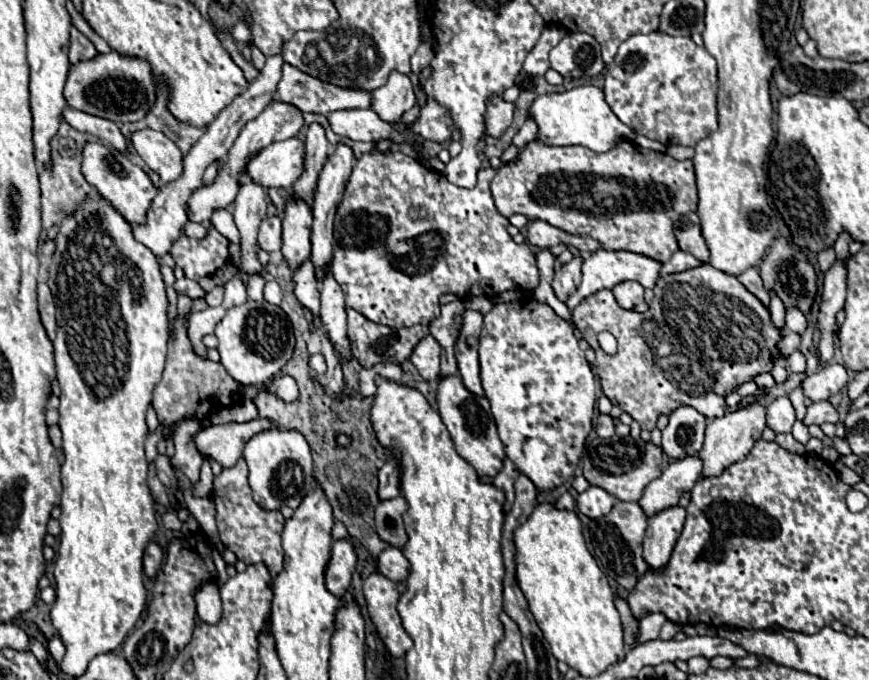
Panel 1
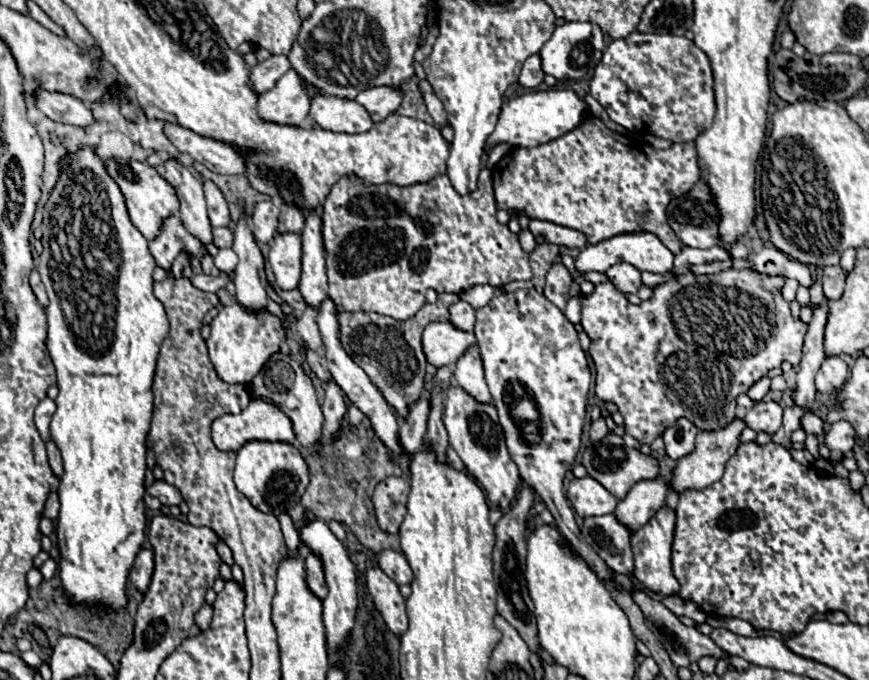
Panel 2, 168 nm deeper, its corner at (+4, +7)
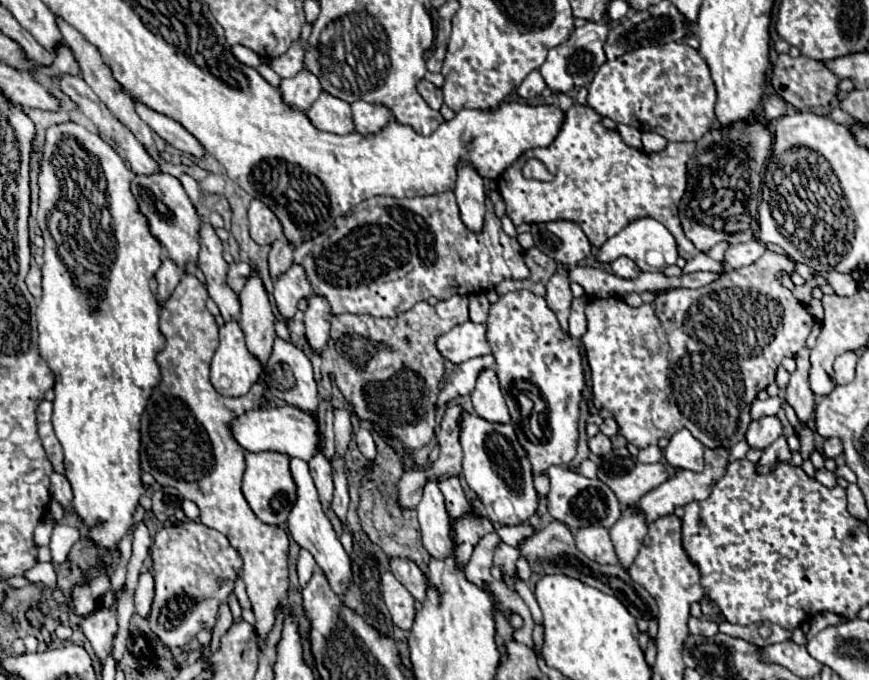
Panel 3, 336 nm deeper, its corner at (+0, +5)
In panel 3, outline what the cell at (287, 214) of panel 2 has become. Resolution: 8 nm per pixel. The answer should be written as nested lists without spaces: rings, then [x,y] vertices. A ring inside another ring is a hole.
[[[279,238],[271,252],[269,252],[269,272],[275,278],[277,274],[285,272],[293,264],[293,250],[295,246],[291,242],[285,242],[285,238]]]

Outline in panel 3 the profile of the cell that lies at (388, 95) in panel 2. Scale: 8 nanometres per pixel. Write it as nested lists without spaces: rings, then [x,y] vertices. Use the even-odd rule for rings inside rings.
[[[365,100],[353,102],[351,108],[353,108],[355,130],[363,136],[365,134],[375,134],[377,130],[381,130],[393,118],[393,114],[389,114],[387,106],[371,104],[371,102],[365,102]]]

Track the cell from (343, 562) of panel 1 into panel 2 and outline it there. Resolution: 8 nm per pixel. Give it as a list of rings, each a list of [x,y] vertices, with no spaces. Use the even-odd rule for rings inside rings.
[[[309,554],[309,556],[305,558],[305,574],[307,574],[305,578],[307,578],[309,590],[311,590],[317,598],[325,600],[327,588],[325,588],[325,580],[323,580],[323,572],[321,572],[321,560],[317,560],[317,556]]]

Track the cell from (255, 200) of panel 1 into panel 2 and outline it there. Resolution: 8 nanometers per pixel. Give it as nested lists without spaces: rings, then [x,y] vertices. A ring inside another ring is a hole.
[[[241,218],[237,224],[233,250],[239,256],[239,264],[233,272],[233,284],[237,288],[237,302],[249,312],[263,312],[267,308],[267,278],[263,268],[263,254],[255,244],[249,228],[249,220]]]

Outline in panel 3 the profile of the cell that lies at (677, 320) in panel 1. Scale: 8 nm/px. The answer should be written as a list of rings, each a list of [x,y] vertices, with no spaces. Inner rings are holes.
[[[765,250],[765,254],[751,266],[731,270],[709,286],[661,292],[652,303],[639,308],[631,308],[621,298],[595,298],[587,304],[589,326],[583,344],[591,366],[593,404],[595,408],[609,408],[613,412],[619,432],[631,444],[645,448],[657,444],[659,438],[671,438],[681,428],[691,430],[691,434],[707,448],[731,448],[745,438],[751,422],[751,402],[757,398],[759,390],[773,382],[781,360],[785,356],[795,356],[805,346],[813,326],[813,316],[807,314],[805,306],[791,294],[791,290],[773,276],[773,260],[787,258]]]

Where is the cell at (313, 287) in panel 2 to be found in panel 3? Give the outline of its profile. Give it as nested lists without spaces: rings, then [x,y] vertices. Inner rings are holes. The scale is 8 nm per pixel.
[[[311,294],[307,298],[307,304],[309,306],[305,310],[305,336],[317,352],[323,352],[329,340],[329,324],[333,314],[329,310],[329,302],[325,302],[325,298],[317,294]]]

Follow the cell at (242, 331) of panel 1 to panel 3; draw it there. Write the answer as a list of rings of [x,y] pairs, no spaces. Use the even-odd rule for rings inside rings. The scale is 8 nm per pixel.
[[[229,320],[219,328],[219,348],[215,350],[213,362],[211,362],[211,384],[213,388],[223,396],[243,396],[249,392],[249,388],[259,380],[261,374],[261,362],[249,354],[245,346],[245,334],[239,326],[239,322]]]

